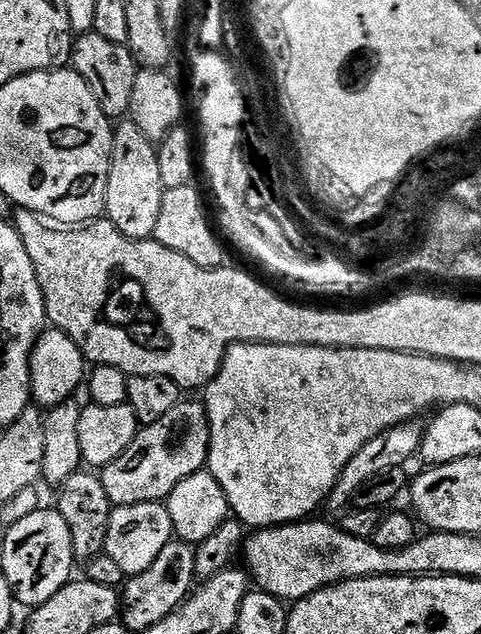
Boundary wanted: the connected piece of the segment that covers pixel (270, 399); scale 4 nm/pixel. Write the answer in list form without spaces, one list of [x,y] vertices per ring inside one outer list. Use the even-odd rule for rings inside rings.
[[[242,342],[238,346],[231,346],[220,365],[220,371],[206,387],[206,405],[208,419],[212,425],[212,443],[208,453],[207,471],[214,475],[218,484],[228,494],[228,505],[231,513],[236,514],[251,528],[267,528],[277,524],[291,524],[297,520],[304,520],[320,501],[322,503],[334,490],[343,474],[343,470],[368,441],[374,440],[385,430],[391,429],[388,422],[395,422],[396,418],[403,418],[405,423],[413,420],[408,416],[412,410],[419,410],[424,402],[432,402],[436,394],[440,394],[440,366],[436,362],[424,362],[424,358],[404,358],[399,350],[371,350],[362,347],[330,347],[321,346],[266,346],[259,342]]]

